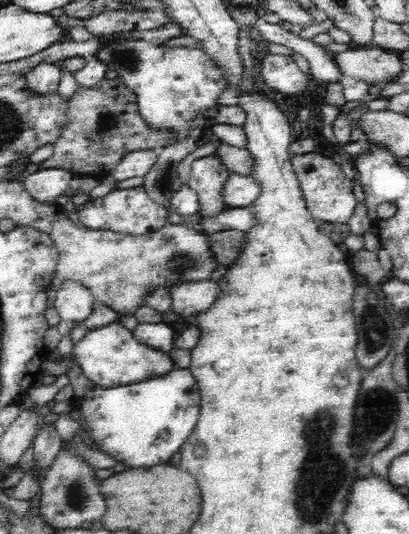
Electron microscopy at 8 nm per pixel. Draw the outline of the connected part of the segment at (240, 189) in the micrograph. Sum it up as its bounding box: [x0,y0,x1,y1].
[222,173,259,208]

